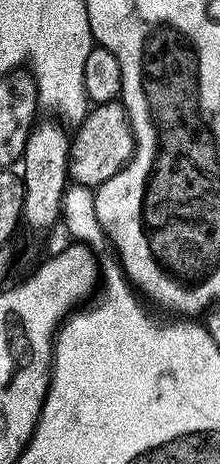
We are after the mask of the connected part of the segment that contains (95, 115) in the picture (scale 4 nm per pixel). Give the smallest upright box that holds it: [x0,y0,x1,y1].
[68,98,136,189]

